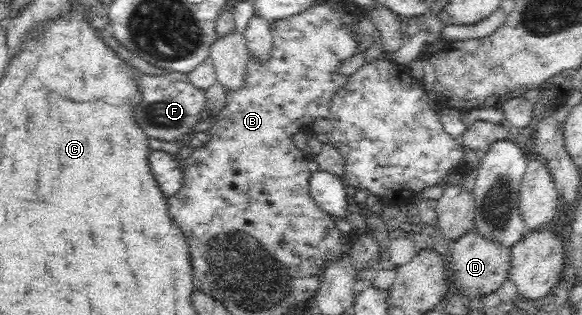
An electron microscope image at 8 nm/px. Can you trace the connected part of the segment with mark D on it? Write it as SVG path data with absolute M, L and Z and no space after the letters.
M475 226L466 230L461 237L449 242L449 249L453 263L449 274L453 275L461 284L465 296L477 297L478 299L485 296L492 298L509 281L508 276L512 261L511 246L506 246L496 239L486 238L484 234L475 229Z

